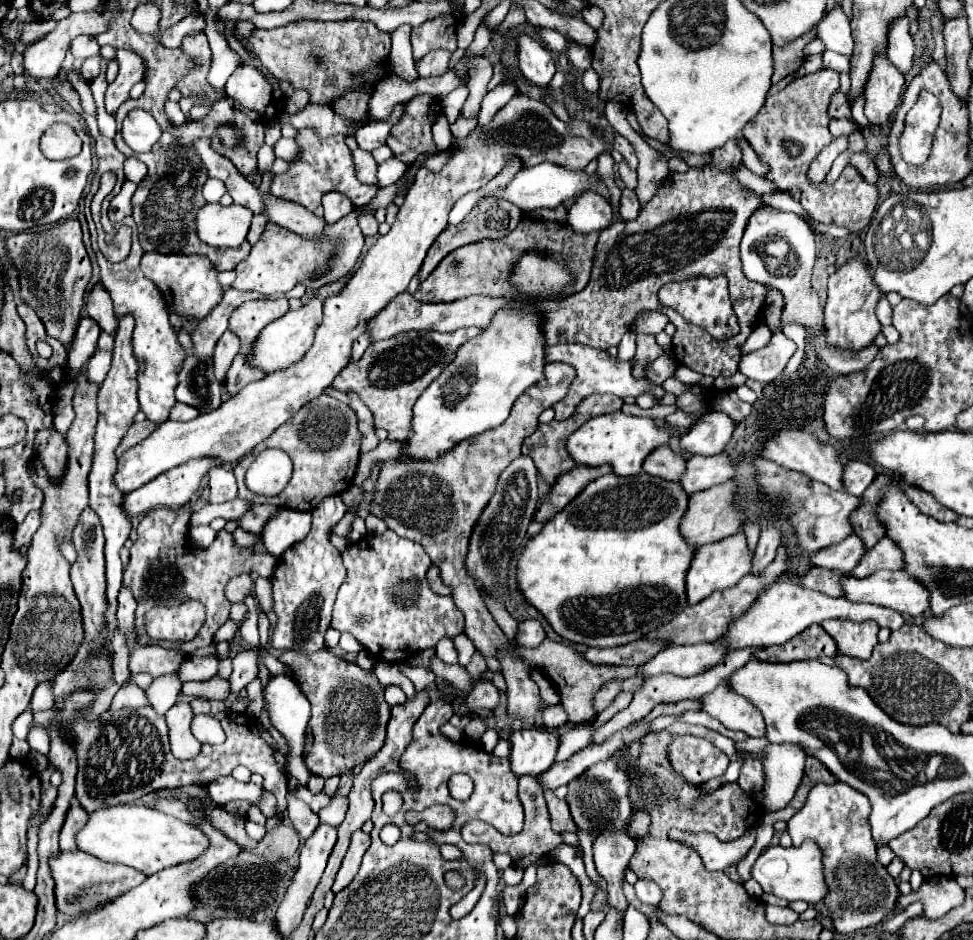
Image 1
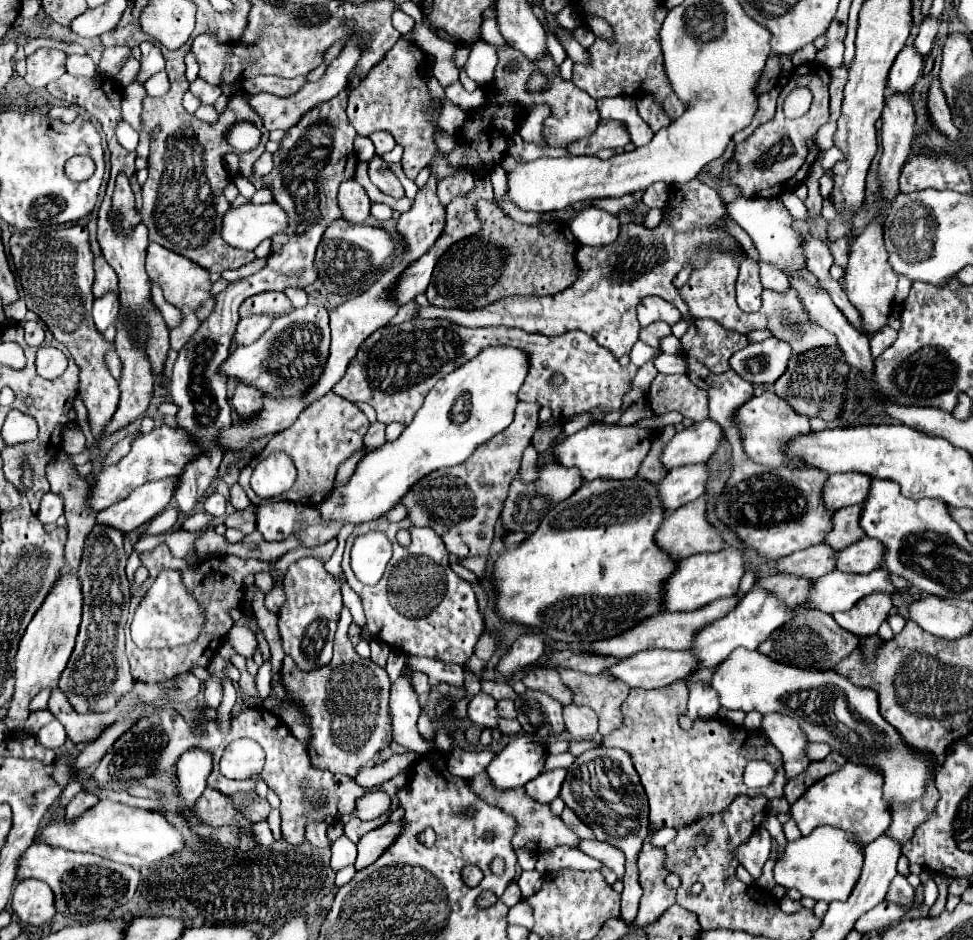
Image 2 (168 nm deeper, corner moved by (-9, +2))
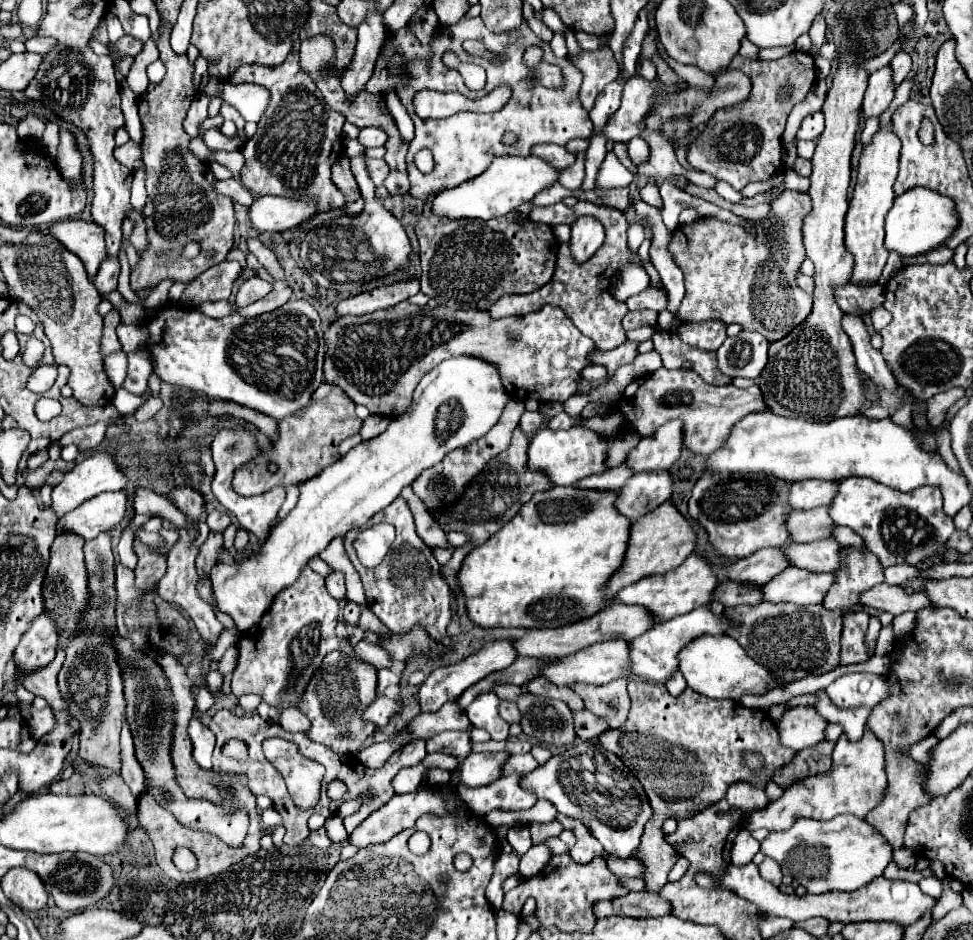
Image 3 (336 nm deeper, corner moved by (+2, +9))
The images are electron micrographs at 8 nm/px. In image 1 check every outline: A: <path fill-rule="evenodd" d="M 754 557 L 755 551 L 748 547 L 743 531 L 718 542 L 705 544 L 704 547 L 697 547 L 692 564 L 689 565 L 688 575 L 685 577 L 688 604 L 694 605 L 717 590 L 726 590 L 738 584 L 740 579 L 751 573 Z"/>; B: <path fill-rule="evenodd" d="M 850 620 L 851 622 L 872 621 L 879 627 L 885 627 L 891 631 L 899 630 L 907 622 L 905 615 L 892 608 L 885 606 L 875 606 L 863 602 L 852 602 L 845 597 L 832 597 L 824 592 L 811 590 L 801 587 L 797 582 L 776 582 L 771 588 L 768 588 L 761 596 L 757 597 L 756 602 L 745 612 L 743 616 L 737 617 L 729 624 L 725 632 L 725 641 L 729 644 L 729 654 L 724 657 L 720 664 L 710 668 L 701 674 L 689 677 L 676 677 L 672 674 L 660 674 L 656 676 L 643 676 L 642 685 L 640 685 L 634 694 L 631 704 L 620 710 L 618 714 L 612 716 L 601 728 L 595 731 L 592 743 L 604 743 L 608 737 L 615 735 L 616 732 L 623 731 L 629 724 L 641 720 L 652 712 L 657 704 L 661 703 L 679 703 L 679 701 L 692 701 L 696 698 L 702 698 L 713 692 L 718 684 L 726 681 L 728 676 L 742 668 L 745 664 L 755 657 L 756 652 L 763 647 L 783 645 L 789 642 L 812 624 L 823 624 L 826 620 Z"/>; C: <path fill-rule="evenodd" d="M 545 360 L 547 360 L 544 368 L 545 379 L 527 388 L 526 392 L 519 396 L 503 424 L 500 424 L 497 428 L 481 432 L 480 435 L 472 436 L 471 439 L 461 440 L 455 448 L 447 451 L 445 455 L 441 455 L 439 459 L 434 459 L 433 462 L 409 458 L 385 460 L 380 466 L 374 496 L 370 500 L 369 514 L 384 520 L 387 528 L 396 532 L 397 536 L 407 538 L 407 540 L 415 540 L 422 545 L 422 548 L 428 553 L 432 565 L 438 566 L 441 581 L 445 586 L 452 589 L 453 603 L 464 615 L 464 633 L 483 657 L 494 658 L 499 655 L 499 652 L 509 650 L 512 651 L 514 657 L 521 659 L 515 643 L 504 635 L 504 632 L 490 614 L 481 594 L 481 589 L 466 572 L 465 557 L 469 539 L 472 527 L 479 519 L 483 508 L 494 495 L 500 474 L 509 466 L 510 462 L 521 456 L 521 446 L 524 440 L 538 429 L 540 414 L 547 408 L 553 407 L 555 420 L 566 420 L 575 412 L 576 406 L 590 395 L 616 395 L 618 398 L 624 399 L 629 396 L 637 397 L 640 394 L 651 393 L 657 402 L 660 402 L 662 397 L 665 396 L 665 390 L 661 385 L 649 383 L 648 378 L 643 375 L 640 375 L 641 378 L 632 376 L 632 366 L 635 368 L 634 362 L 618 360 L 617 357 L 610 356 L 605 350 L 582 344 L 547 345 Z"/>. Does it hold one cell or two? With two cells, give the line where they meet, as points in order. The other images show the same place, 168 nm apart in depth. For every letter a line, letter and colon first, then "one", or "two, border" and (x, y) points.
A: one
B: two, border (761, 648), (759, 646), (747, 646), (729, 651)
C: two, border (547, 363), (551, 361), (565, 362), (569, 363), (575, 370), (570, 387), (553, 407)

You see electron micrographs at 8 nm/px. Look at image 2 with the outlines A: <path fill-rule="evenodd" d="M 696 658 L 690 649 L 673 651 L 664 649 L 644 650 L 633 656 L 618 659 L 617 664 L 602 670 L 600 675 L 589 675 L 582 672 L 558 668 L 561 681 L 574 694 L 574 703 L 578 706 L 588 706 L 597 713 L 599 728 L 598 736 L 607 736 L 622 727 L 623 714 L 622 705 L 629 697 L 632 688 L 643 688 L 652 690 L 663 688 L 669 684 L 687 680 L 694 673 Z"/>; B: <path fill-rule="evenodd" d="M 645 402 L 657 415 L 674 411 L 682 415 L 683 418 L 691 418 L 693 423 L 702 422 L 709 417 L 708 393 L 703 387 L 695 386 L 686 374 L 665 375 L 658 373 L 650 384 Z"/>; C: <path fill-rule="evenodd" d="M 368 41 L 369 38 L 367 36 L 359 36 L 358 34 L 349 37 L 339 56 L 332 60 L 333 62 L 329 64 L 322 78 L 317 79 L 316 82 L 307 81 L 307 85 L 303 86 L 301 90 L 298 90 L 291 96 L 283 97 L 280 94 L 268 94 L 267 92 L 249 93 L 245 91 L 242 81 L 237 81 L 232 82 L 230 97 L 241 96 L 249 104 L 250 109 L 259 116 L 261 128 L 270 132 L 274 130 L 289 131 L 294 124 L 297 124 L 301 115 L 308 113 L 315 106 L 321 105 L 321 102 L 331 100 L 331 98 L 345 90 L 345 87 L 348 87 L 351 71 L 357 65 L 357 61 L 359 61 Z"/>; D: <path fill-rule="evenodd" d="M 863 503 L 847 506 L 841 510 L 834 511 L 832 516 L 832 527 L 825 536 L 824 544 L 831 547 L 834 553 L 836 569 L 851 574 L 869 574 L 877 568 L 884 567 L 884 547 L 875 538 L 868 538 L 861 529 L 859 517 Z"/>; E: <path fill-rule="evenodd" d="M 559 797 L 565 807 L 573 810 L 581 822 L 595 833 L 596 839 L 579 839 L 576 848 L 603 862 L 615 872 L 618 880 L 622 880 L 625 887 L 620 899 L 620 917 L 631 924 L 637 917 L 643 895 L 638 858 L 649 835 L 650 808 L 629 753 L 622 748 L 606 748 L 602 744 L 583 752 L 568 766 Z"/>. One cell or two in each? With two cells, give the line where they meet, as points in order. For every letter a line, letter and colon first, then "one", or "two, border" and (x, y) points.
A: two, border (600, 675), (620, 679), (631, 689)
B: one
C: one
D: two, border (865, 537), (863, 536), (835, 552)
E: two, border (596, 839), (609, 843), (623, 854), (625, 860), (622, 879)

